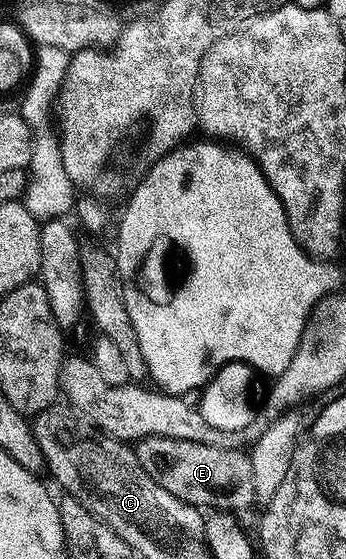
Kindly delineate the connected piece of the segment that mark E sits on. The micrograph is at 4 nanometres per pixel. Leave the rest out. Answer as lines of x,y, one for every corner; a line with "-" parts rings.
149,436
142,438
136,443
135,451
139,463
145,472
169,494
179,498
185,503
189,503
193,508
199,506
207,507
207,510
230,510
240,512
250,505
253,506
255,501
255,492
252,478
252,466
249,456
242,450
225,450
220,447
211,447
203,443
173,439
171,437

